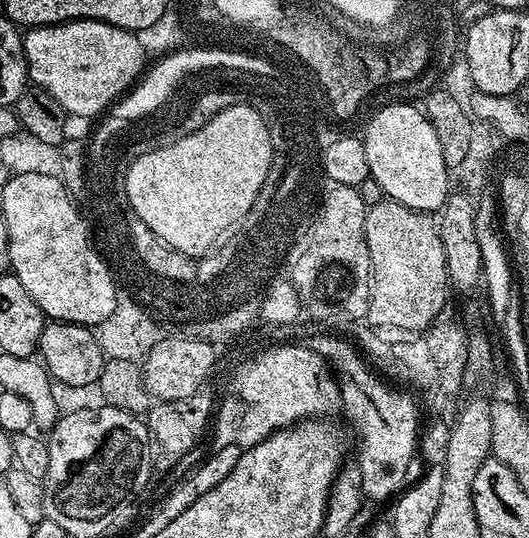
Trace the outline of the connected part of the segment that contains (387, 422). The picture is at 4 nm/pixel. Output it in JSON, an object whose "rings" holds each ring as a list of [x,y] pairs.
{"rings":[[[331,332],[314,333],[310,338],[305,338],[304,343],[326,360],[338,383],[341,408],[346,408],[351,423],[358,428],[358,437],[362,442],[358,445],[356,464],[362,480],[363,498],[367,502],[389,502],[395,495],[403,492],[407,484],[406,472],[409,471],[410,464],[414,461],[414,452],[418,449],[419,402],[413,392],[405,393],[405,388],[395,387],[386,377],[375,372],[353,340]]]}

